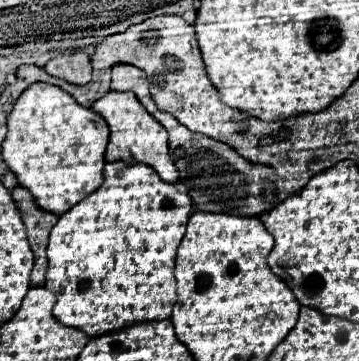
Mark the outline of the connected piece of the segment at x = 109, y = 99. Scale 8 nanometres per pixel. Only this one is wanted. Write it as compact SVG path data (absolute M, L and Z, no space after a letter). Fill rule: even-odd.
M109 91L105 97L93 103L91 107L95 113L99 113L109 129L111 129L111 139L105 151L105 159L111 161L123 161L125 165L135 165L135 163L145 163L157 171L161 181L167 183L177 183L179 181L179 171L169 155L167 147L167 131L141 107L139 99L133 97L133 93L117 93Z

